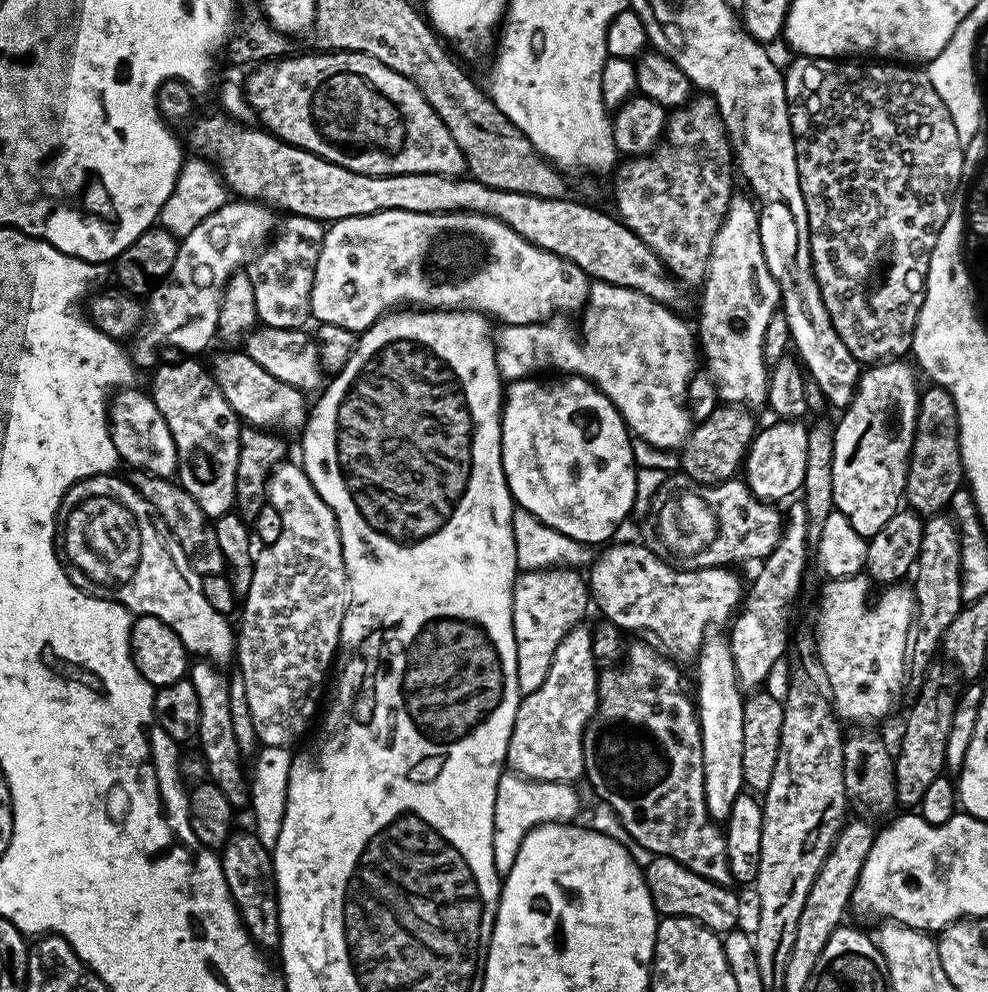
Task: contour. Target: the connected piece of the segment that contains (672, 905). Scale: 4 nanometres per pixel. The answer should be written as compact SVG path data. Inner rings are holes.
M652 856L644 868L644 881L648 884L650 898L654 902L657 913L665 916L685 916L705 924L710 931L723 934L733 931L740 920L740 900L731 891L731 887L715 884L694 870L686 870L674 858L669 856Z

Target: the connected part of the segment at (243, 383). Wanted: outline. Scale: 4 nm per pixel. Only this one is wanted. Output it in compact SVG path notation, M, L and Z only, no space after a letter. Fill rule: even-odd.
M247 351L218 353L212 364L210 363L210 371L218 382L226 402L230 402L230 406L245 425L279 430L281 433L299 433L307 425L310 404L309 401L304 401L307 400L305 393L274 378L274 374L262 370L262 366L258 366L258 362L254 362L254 358L250 358Z

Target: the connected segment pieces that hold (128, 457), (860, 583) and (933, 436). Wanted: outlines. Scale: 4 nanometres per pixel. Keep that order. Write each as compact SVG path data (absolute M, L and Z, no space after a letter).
M129 386L126 388L121 388L111 397L110 403L108 405L108 426L112 430L112 437L114 438L114 446L118 450L121 461L126 465L129 464L129 469L139 470L142 472L149 472L151 476L167 476L169 478L175 477L177 475L178 469L176 466L176 447L174 446L174 438L170 434L170 426L166 422L166 418L158 410L158 406L153 402L151 395L147 391L139 392L139 387Z
M867 575L851 576L841 580L828 580L825 588L820 592L820 601L816 604L816 656L820 659L820 668L824 671L824 676L828 679L827 691L830 693L830 703L839 719L847 722L853 720L856 726L872 726L875 720L884 720L892 712L892 707L896 704L896 699L900 696L900 691L904 688L904 672L906 676L906 661L910 656L910 633L914 628L914 617L916 615L916 598L911 587L904 588L903 583L893 584L885 587L884 592L873 602L868 597L870 581Z
M928 386L920 393L916 437L908 463L904 500L922 518L943 513L954 494L965 483L964 463L960 457L960 427L954 398L945 388Z

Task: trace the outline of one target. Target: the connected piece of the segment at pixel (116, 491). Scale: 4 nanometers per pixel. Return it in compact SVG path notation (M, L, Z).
M111 475L86 476L79 480L64 496L60 504L60 515L56 521L56 542L60 561L64 563L66 574L78 590L91 596L117 600L136 616L153 616L178 634L178 638L197 657L210 660L217 666L227 665L236 650L236 632L223 616L202 594L202 577L192 569L182 546L170 534L166 522L142 498L142 494L127 479L120 480L112 488Z

